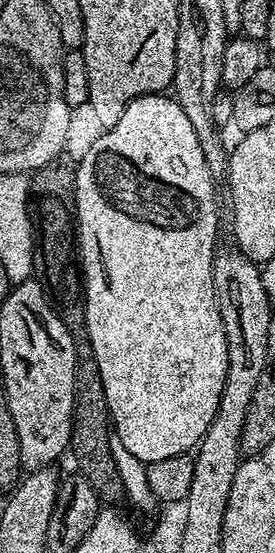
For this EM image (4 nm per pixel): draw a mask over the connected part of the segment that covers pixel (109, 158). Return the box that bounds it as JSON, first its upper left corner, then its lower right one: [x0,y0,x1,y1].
[76,93,228,463]

